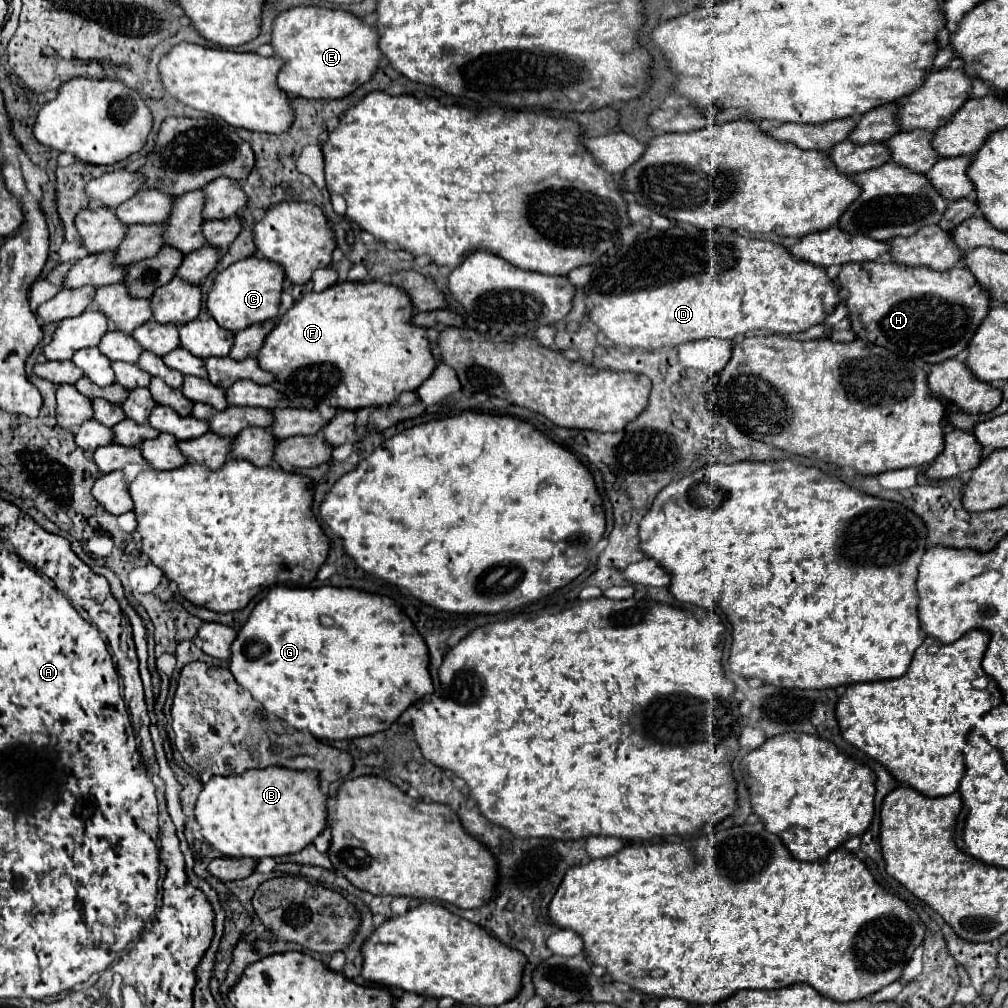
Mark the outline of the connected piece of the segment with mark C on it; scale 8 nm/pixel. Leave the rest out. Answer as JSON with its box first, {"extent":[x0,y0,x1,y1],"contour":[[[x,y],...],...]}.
{"extent":[206,256,284,332],"contour":[[[248,256],[216,274],[214,284],[206,298],[206,308],[210,316],[218,322],[218,326],[230,332],[238,332],[248,328],[250,324],[278,316],[282,284],[284,284],[284,270],[278,268],[276,262],[258,256]]]}

